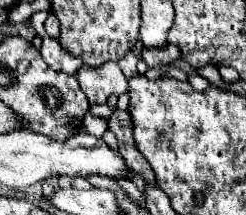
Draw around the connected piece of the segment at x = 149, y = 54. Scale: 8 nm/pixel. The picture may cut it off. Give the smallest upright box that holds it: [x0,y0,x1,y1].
[143,44,181,68]

